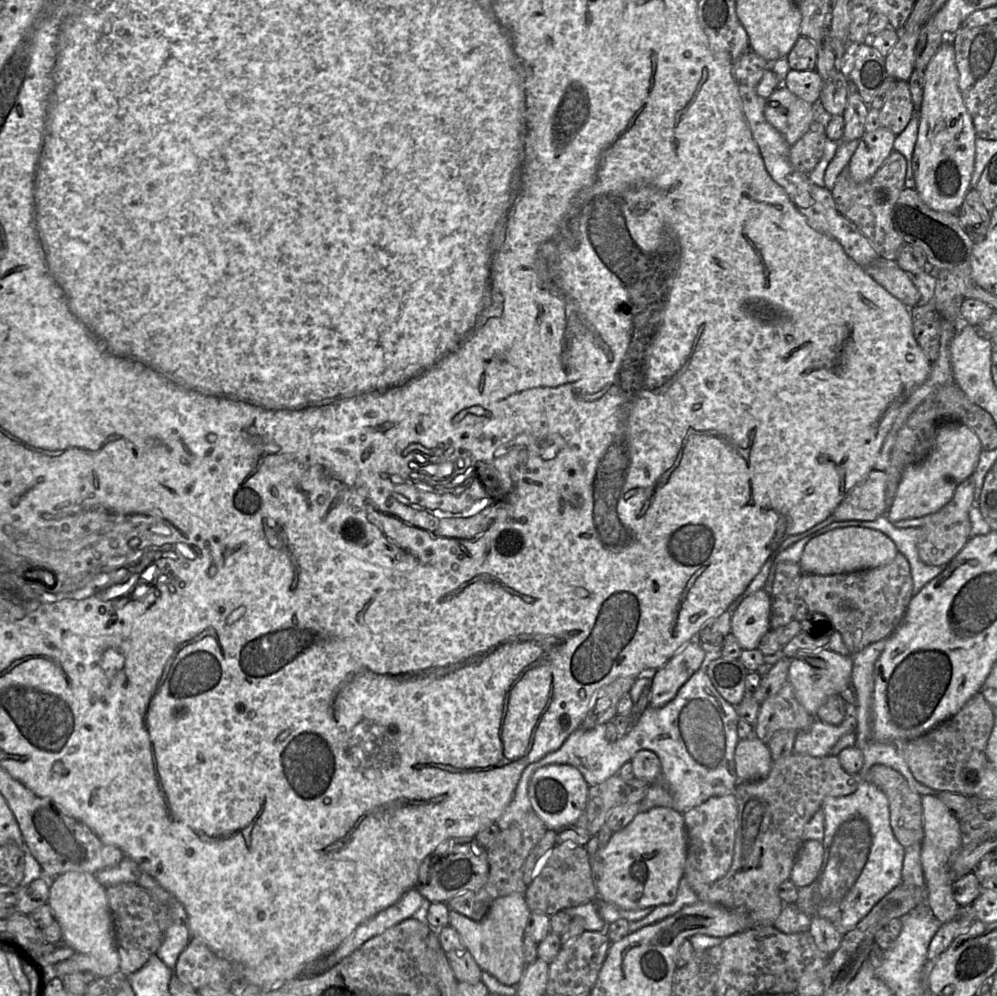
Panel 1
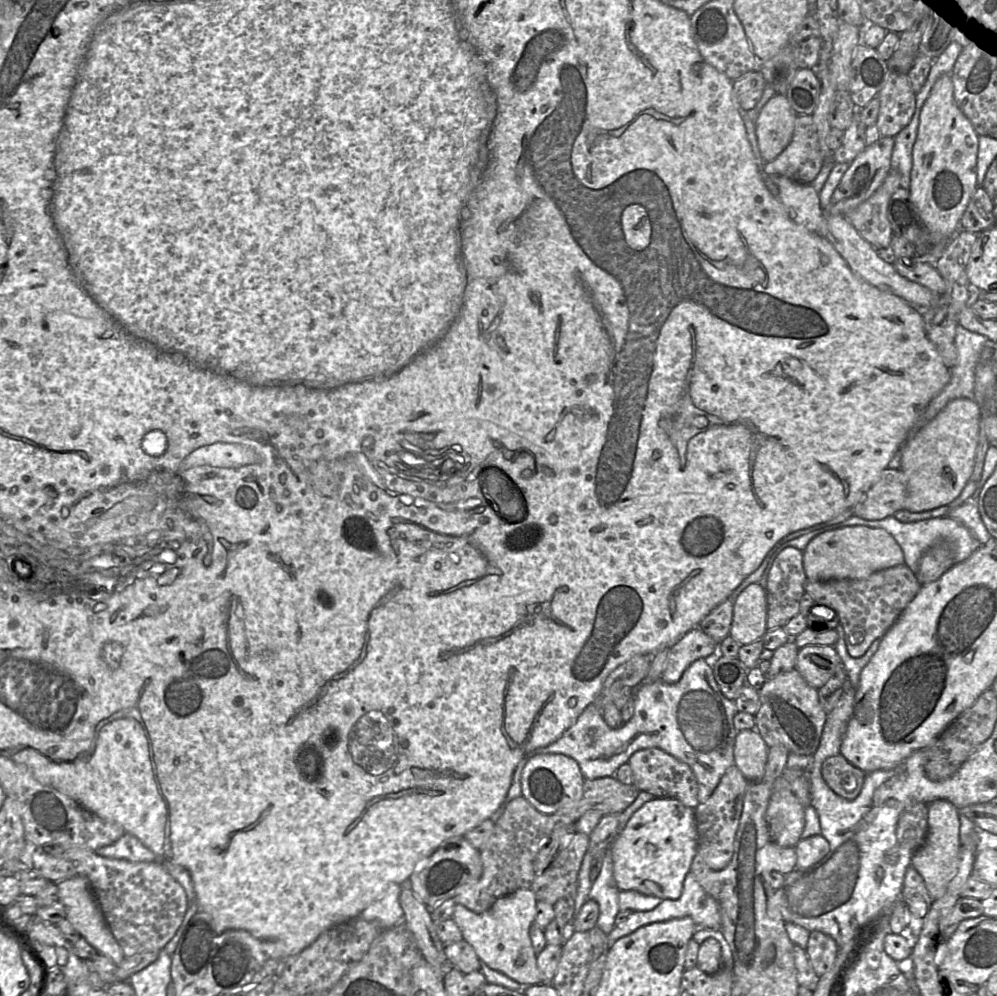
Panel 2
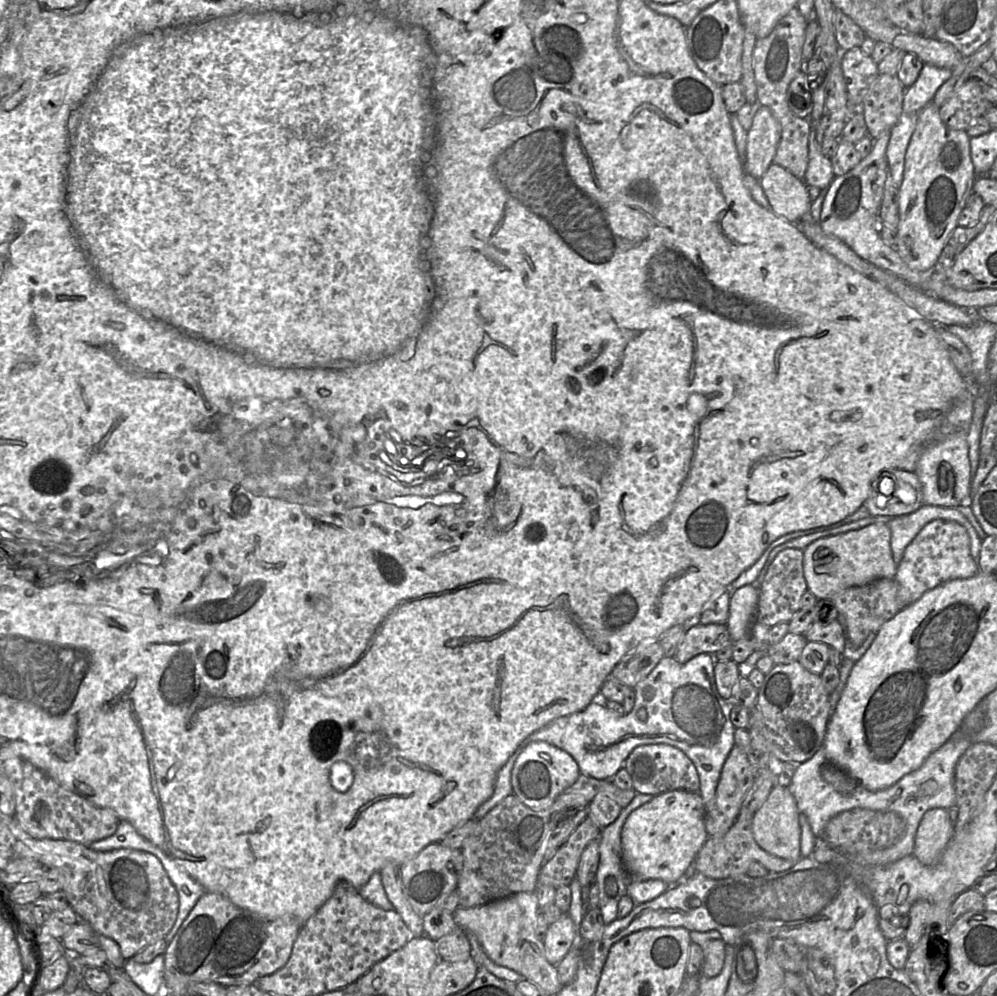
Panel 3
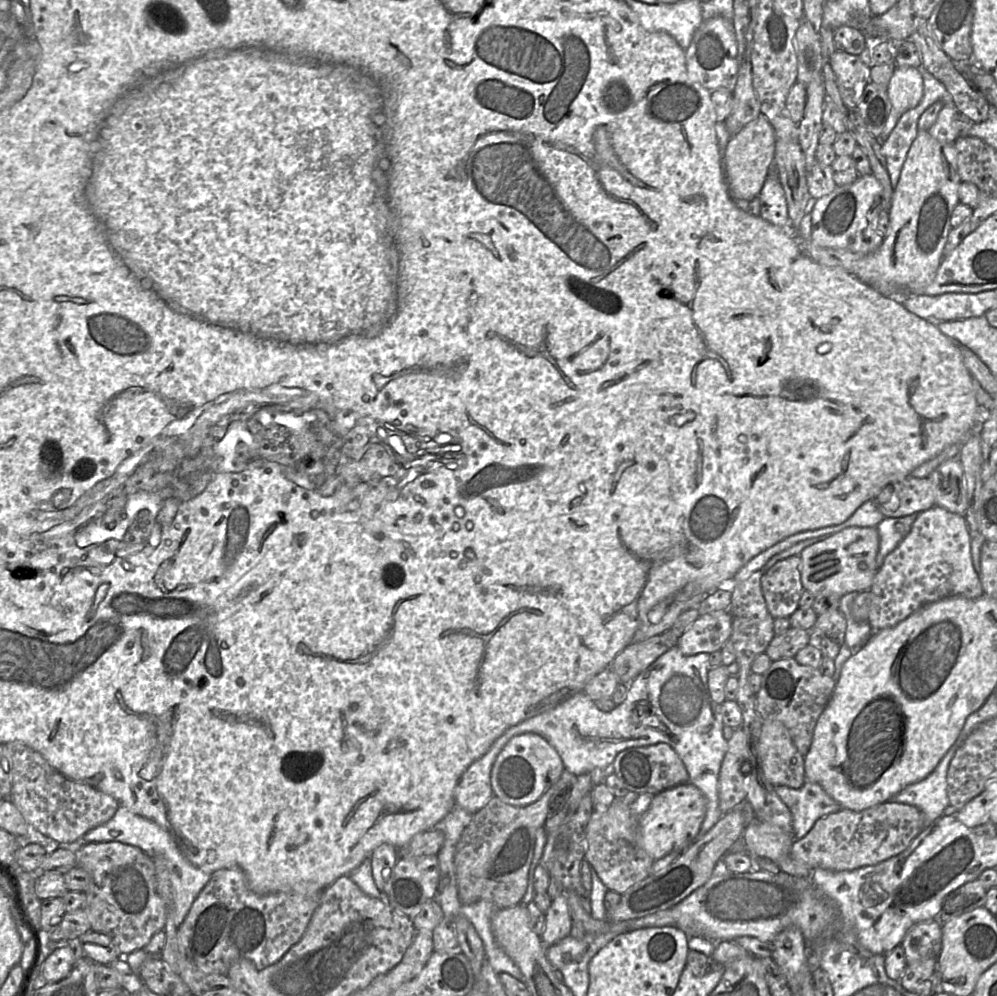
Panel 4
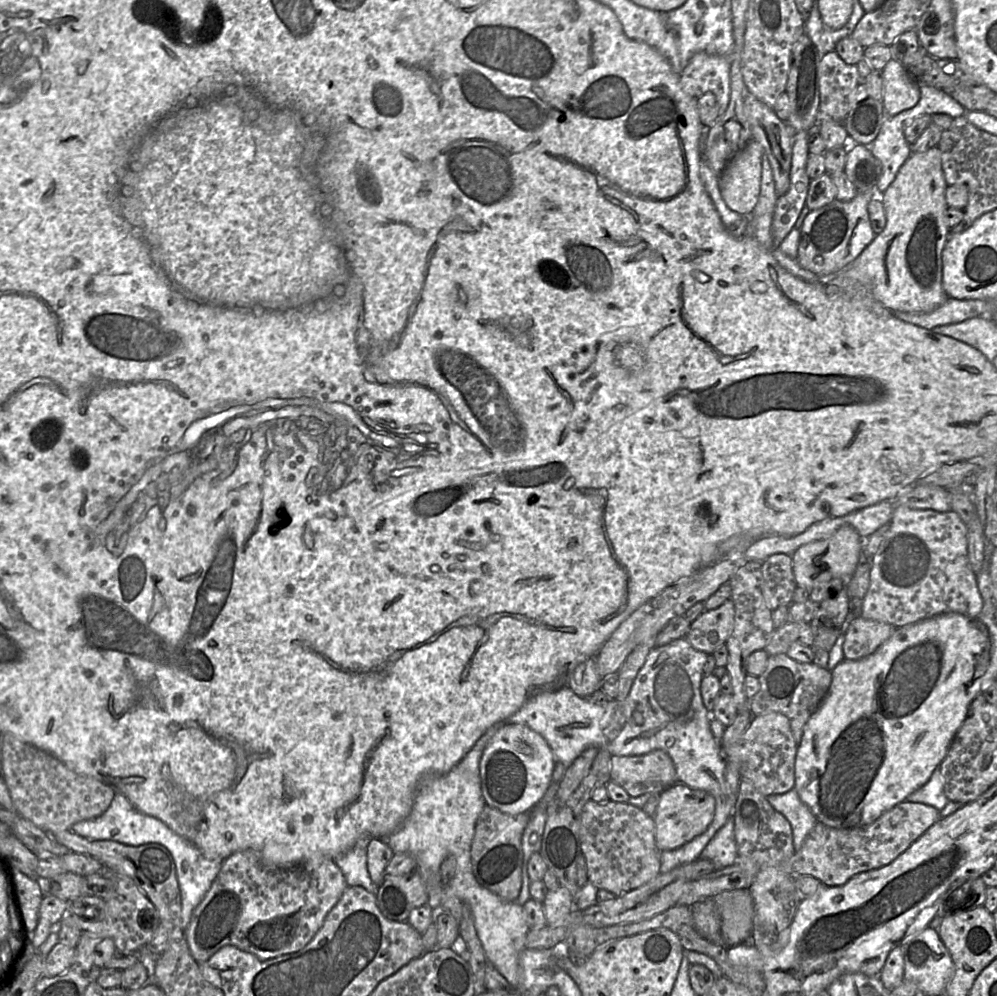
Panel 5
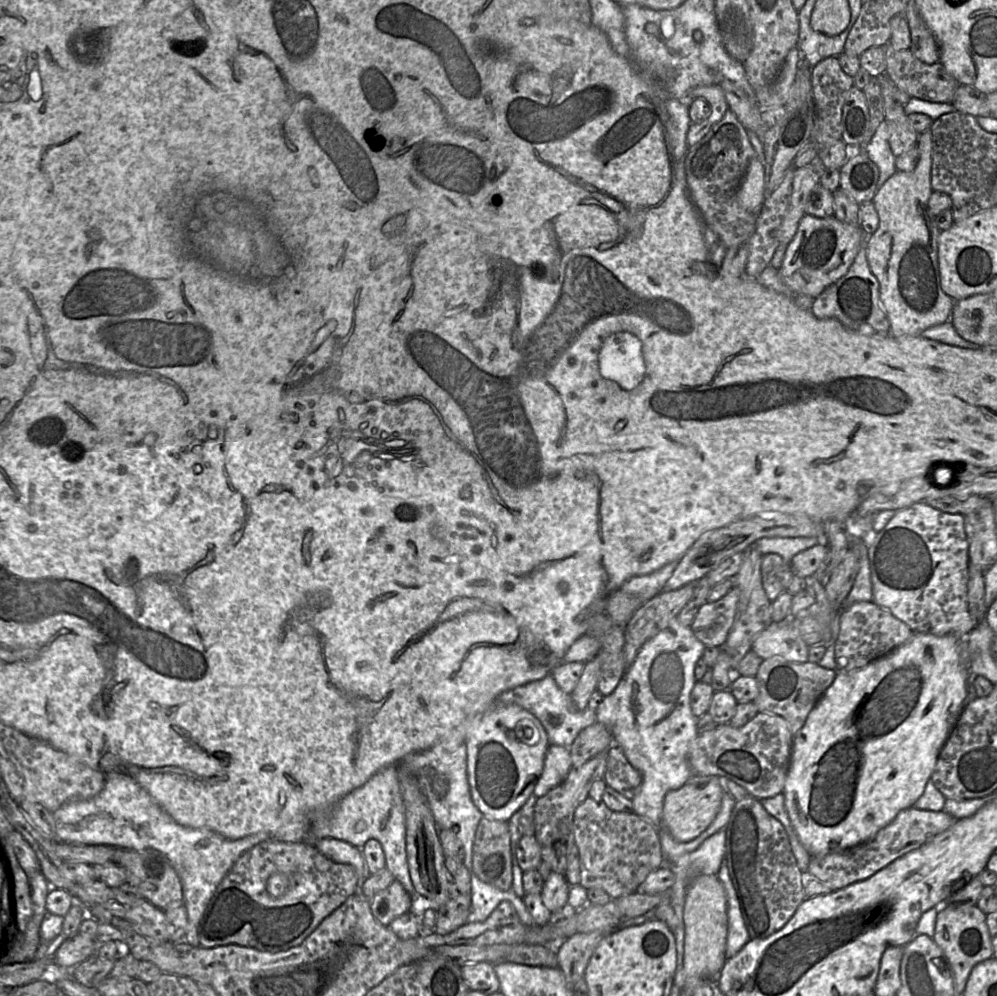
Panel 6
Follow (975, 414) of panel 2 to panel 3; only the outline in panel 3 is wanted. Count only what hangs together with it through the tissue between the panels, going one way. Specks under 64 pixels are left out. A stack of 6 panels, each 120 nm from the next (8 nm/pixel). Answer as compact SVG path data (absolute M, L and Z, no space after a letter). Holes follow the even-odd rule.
M957 431L942 441L929 443L919 456L915 474L922 485L924 504L955 508L969 502L972 492L967 432Z

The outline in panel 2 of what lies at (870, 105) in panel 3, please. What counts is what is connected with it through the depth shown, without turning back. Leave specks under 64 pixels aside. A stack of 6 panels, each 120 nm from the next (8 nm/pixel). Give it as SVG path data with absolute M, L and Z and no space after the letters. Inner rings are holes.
M888 71L887 80L877 94L880 110L875 125L881 137L895 137L909 124L915 110L915 95L906 74Z

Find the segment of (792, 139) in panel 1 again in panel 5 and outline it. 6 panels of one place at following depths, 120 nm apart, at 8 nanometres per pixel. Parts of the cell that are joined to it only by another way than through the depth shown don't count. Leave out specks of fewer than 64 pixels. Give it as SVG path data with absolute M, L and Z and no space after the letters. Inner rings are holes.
M751 139L719 175L720 192L726 206L746 217L759 199L764 154L761 144Z

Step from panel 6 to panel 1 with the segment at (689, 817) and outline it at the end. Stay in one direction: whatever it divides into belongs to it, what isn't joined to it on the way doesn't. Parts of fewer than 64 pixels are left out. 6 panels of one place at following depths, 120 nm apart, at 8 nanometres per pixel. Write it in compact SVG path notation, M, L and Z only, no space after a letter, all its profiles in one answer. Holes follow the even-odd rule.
M662 806L640 812L598 851L603 859L603 872L596 884L598 900L623 910L670 904L676 899L686 862L687 837L683 813Z

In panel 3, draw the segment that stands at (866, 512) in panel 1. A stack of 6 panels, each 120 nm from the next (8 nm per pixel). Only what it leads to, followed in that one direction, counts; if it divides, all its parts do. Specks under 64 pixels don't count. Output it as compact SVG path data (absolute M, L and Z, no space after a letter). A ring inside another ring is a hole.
M886 469L874 477L864 506L870 516L902 516L923 504L922 485L915 472Z

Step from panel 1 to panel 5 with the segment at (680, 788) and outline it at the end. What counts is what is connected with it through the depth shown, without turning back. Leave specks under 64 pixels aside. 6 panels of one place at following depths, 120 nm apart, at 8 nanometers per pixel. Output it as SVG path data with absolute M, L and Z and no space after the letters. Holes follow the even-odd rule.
M683 637L680 639L676 639L666 645L663 646L655 646L648 654L644 665L639 670L632 687L630 689L630 692L626 699L624 701L617 701L611 700L609 703L605 706L598 706L592 703L589 699L580 697L576 695L568 686L564 686L561 689L555 691L555 692L547 692L539 694L533 698L531 698L529 701L527 701L514 715L510 716L509 718L501 721L504 723L504 725L508 724L523 724L534 730L535 732L539 733L548 743L550 746L556 760L563 763L566 767L569 767L573 761L587 748L589 747L596 747L597 749L606 749L611 756L639 756L647 754L654 750L663 750L665 751L672 759L676 774L677 774L677 780L678 783L682 783L685 785L690 786L691 788L704 790L708 793L710 793L716 801L715 806L715 813L712 822L709 824L707 829L699 835L699 838L703 837L706 833L709 832L709 830L712 828L713 830L709 833L709 841L712 840L712 838L715 836L715 834L718 832L718 830L726 823L728 818L730 816L733 816L733 810L737 798L737 794L731 792L727 786L727 783L725 781L725 767L726 767L726 761L725 757L722 752L722 746L721 744L715 740L711 729L710 729L710 719L711 719L711 713L706 709L702 696L701 696L701 682L704 677L703 675L703 667L705 665L705 662L707 661L708 654L706 654L703 651L696 650L692 647L692 645L688 642L688 640Z

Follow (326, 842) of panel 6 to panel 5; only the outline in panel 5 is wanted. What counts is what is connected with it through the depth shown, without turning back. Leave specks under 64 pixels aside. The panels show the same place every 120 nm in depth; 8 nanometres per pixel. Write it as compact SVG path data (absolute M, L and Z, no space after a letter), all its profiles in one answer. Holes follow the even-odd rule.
M365 844L354 846L333 860L341 869L348 886L360 886L376 895L379 886L373 883L367 871Z

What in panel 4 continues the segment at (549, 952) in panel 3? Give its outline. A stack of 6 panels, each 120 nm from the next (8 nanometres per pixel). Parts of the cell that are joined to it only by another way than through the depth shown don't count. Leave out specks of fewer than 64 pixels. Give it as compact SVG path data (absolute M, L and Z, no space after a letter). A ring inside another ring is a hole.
M567 895L552 900L551 906L545 914L545 919L545 929L541 935L545 947L551 946L570 935L572 920Z

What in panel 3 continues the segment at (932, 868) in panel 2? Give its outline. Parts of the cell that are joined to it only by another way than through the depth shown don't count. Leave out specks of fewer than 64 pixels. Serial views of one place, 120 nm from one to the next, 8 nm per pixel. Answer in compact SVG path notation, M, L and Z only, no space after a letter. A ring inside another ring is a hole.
M947 809L927 810L918 826L913 855L926 866L935 865L953 836L954 826Z

